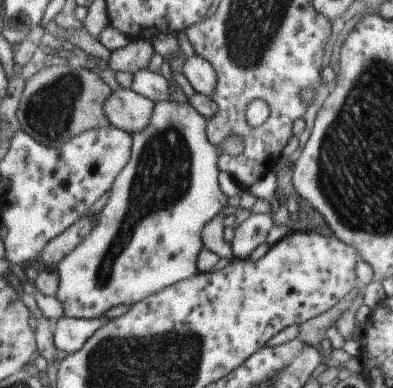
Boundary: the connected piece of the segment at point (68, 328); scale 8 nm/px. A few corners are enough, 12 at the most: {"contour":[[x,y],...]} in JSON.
{"contour":[[60,318],[53,334],[56,349],[81,350],[111,320]]}

